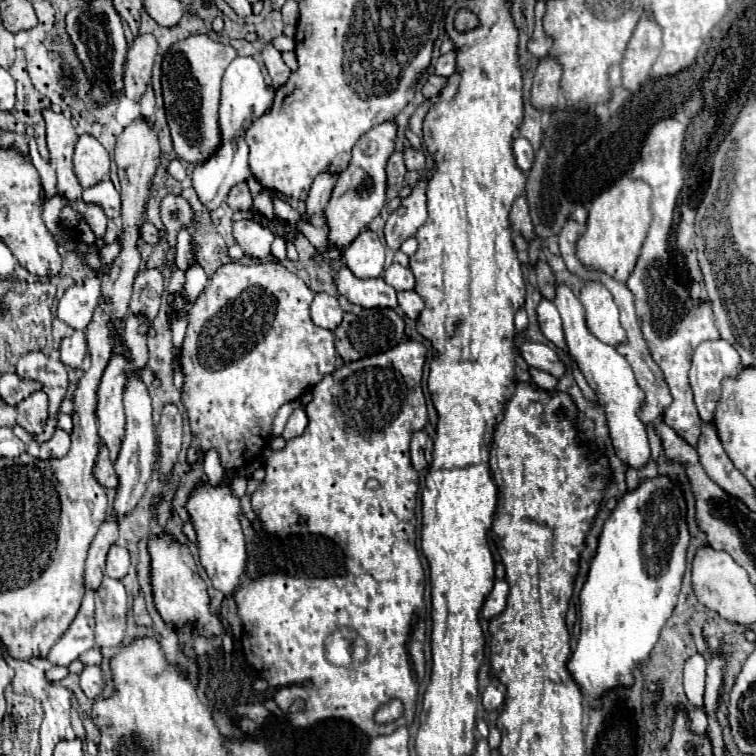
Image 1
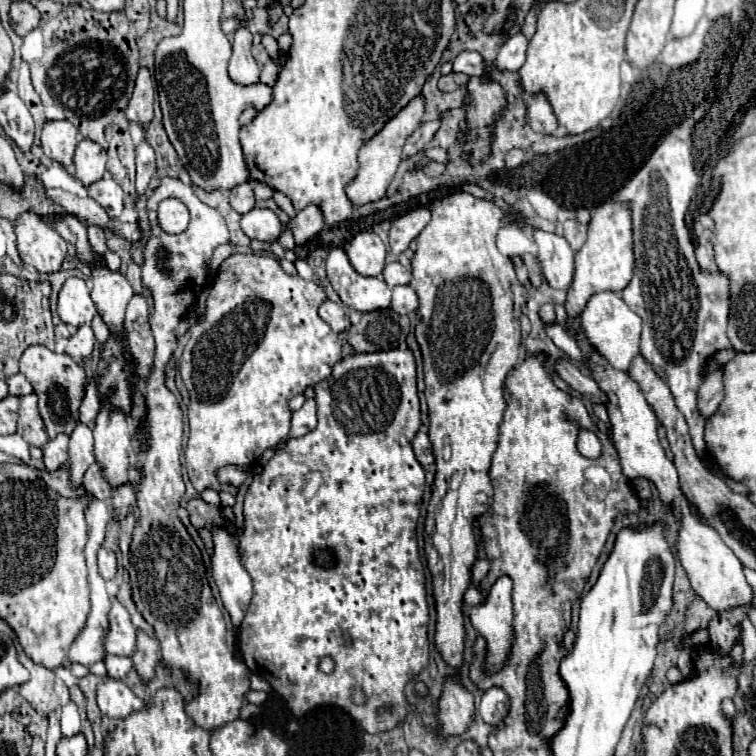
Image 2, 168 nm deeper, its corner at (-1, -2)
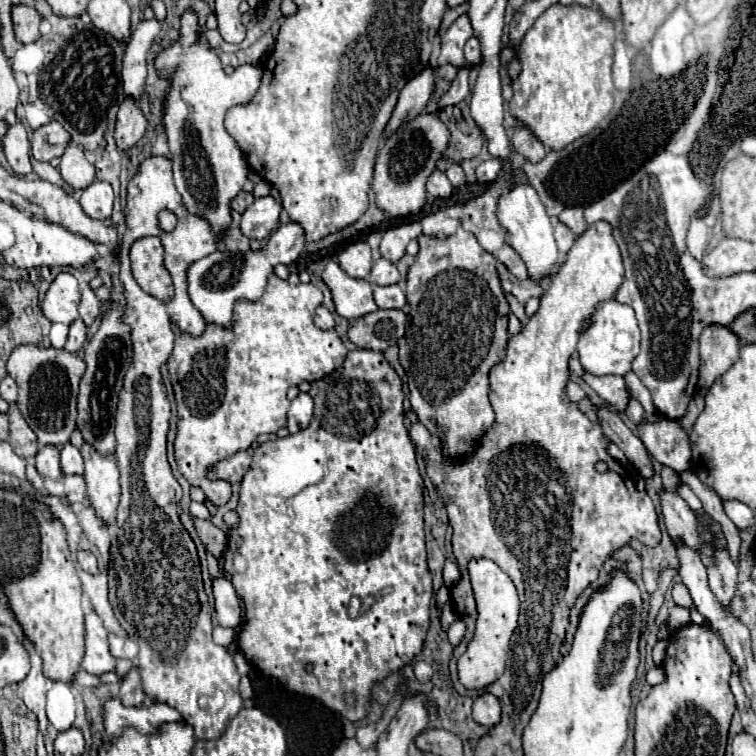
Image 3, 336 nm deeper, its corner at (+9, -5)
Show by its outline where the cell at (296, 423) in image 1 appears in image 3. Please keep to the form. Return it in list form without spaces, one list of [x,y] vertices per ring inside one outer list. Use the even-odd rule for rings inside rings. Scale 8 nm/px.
[[[300,393],[294,401],[292,407],[288,411],[288,431],[290,433],[298,433],[300,429],[306,429],[310,419],[312,419],[312,397],[308,393]]]

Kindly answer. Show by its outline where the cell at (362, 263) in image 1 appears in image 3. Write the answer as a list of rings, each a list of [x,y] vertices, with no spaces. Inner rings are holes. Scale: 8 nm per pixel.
[[[358,241],[348,245],[340,255],[338,255],[340,267],[356,279],[366,279],[372,269],[372,251],[366,241]]]

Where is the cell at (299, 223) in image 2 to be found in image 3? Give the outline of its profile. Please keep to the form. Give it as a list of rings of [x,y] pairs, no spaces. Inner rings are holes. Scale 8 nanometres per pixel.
[[[286,223],[280,225],[268,239],[266,247],[260,251],[246,251],[246,253],[230,253],[230,251],[216,251],[208,257],[196,261],[192,269],[188,269],[188,293],[196,309],[202,311],[206,323],[216,323],[228,327],[232,323],[232,307],[238,299],[256,301],[260,299],[266,279],[278,263],[292,263],[304,249],[304,229],[300,223]]]

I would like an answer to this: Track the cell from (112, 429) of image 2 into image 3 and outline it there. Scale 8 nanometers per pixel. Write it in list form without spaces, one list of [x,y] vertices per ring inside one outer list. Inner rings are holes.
[[[84,443],[80,453],[86,465],[84,479],[92,507],[96,509],[100,519],[112,523],[116,519],[116,509],[120,501],[118,461],[112,453],[98,453],[90,443]]]

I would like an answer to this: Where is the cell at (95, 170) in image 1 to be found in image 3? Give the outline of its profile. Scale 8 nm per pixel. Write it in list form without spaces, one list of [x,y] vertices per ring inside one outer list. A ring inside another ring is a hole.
[[[70,145],[60,163],[60,175],[72,189],[84,189],[94,181],[94,165],[88,161],[86,153],[78,145]]]

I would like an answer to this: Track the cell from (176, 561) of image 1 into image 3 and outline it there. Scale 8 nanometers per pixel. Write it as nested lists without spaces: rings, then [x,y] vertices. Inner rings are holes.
[[[148,157],[142,161],[138,173],[128,185],[128,199],[126,199],[128,215],[126,215],[126,235],[124,243],[120,247],[120,279],[124,285],[126,295],[126,313],[124,321],[132,327],[132,345],[134,345],[134,357],[132,365],[124,377],[124,387],[120,391],[118,411],[116,411],[116,459],[120,465],[120,485],[122,485],[122,499],[118,507],[116,527],[112,529],[112,547],[110,547],[110,601],[114,607],[114,613],[122,627],[128,631],[128,635],[138,641],[140,653],[138,653],[138,669],[142,677],[144,691],[160,703],[166,703],[174,707],[186,723],[194,727],[194,733],[198,739],[216,739],[220,733],[228,727],[228,721],[236,717],[236,713],[242,709],[242,697],[238,693],[240,685],[240,673],[236,669],[236,663],[232,655],[226,651],[226,647],[214,645],[212,641],[212,621],[210,621],[210,609],[208,609],[208,597],[202,587],[200,577],[200,563],[196,547],[186,533],[186,529],[180,523],[178,517],[178,501],[182,499],[182,487],[172,475],[170,463],[166,459],[166,435],[170,427],[170,403],[166,397],[166,387],[162,383],[160,367],[166,363],[168,355],[172,353],[174,343],[174,331],[172,323],[180,325],[184,331],[192,335],[202,335],[206,321],[202,313],[192,305],[188,295],[188,269],[192,263],[200,261],[208,253],[214,253],[218,249],[218,239],[208,223],[206,217],[190,215],[186,205],[180,199],[180,193],[174,187],[172,179],[172,161],[166,157]],[[168,209],[176,213],[178,225],[172,233],[166,233],[158,227],[156,213]],[[156,235],[160,237],[164,245],[164,265],[172,275],[176,293],[170,301],[160,301],[146,291],[140,289],[140,285],[134,281],[130,271],[130,245],[136,239]]]

